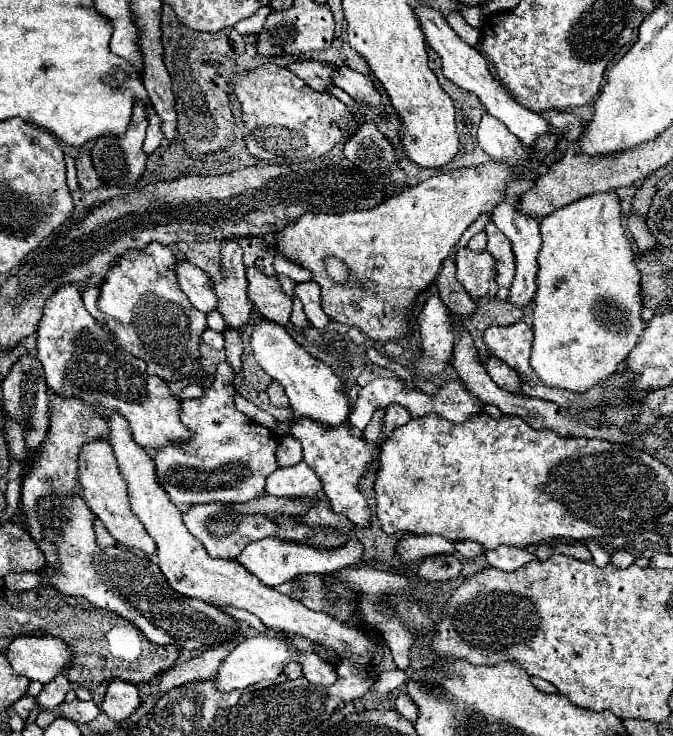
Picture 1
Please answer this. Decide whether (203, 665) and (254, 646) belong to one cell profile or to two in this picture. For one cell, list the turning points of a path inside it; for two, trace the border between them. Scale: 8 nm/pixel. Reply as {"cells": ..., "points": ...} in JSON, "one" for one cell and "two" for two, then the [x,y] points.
{"cells":"two","points":[[212,680],[212,676],[219,669],[223,659],[245,638]]}

